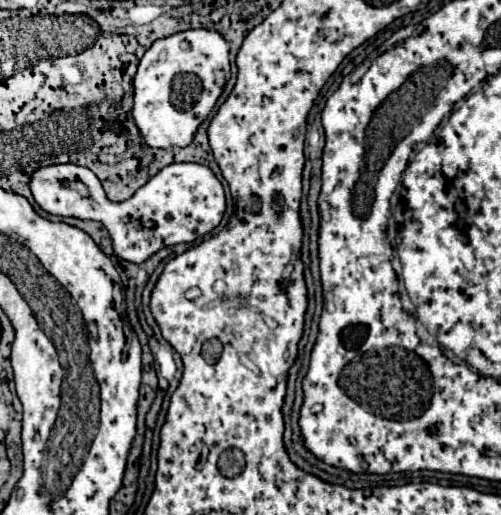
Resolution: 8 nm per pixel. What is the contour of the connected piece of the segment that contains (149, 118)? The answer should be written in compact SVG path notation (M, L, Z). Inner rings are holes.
M189 29L189 31L181 31L175 35L157 39L141 57L135 79L133 79L133 87L135 87L133 119L135 119L141 135L145 137L147 145L159 147L159 149L189 145L197 127L207 119L207 115L215 107L229 77L231 77L229 45L217 31Z

